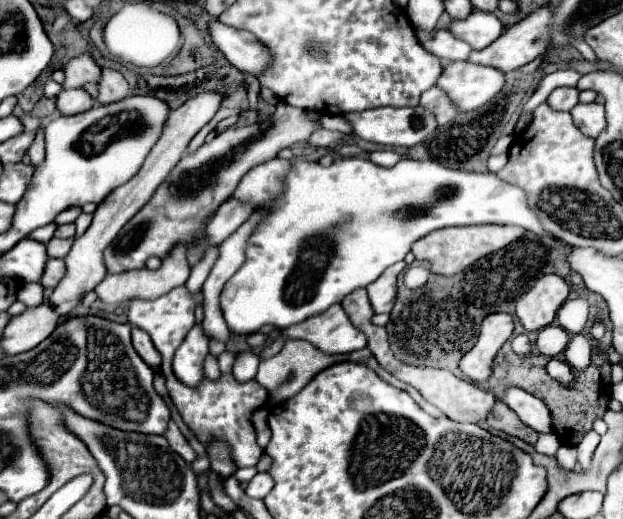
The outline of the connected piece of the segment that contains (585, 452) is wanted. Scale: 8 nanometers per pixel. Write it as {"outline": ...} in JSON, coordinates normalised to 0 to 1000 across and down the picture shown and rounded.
{"outline":[[[945,830],[945,834],[936,842],[936,850],[929,854],[926,869],[929,869],[929,896],[933,896],[933,904],[945,908],[945,900],[949,900],[949,877],[955,873],[955,865],[958,865],[958,857],[961,857],[961,846],[965,846],[965,842],[961,842],[955,830]]]}

